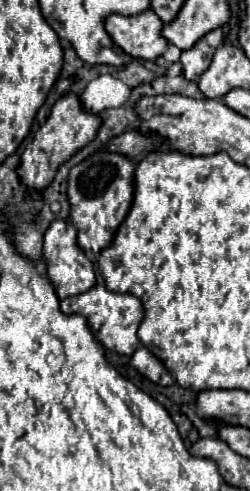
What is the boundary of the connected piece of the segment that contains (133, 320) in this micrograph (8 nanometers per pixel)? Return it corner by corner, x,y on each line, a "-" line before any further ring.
94,286
88,292
82,292
82,294
62,300
60,308
64,314
84,316
94,338
110,352
132,356
132,352
140,346
136,332
138,332
138,326
144,318
144,308
142,308
142,302
130,294
116,294
116,292
106,290
104,286

